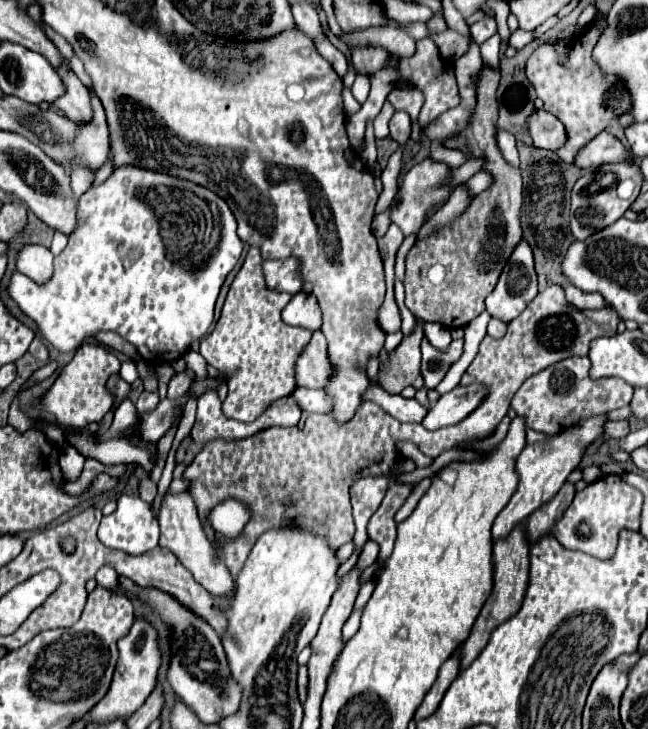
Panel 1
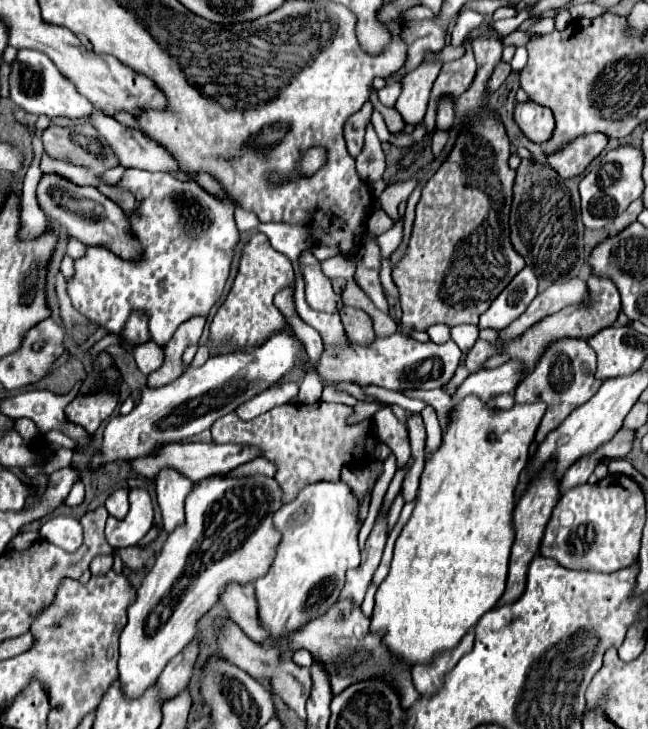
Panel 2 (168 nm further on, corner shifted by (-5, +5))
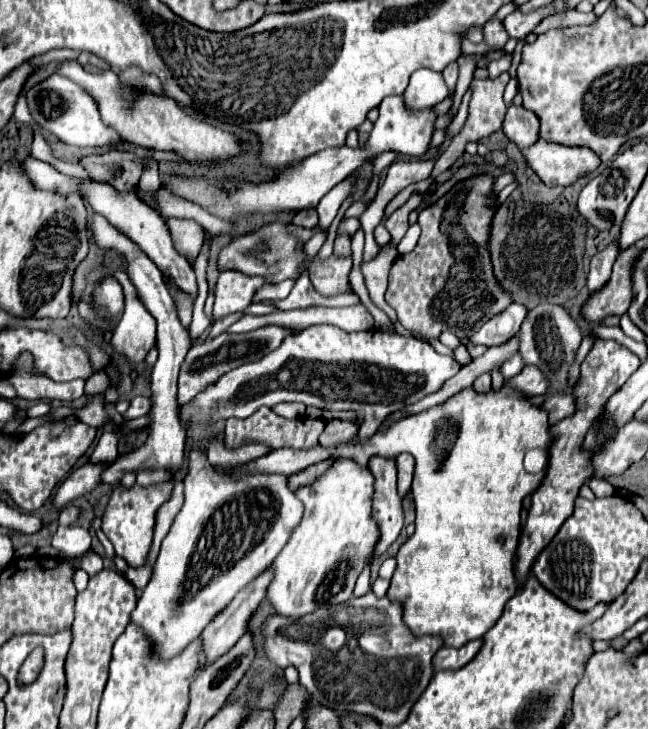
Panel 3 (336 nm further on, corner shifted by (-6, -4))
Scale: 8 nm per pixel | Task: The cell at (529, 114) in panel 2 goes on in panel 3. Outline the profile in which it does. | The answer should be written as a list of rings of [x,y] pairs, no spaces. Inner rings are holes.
[[[510,106],[502,124],[504,134],[516,142],[520,148],[530,148],[538,142],[540,118],[522,106]]]

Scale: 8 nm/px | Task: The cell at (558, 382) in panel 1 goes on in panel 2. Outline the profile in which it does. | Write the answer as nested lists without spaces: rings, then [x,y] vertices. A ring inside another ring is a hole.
[[[559,339],[559,343],[551,343],[547,351],[543,353],[543,359],[535,365],[535,371],[531,371],[515,389],[515,401],[517,403],[535,403],[543,401],[547,403],[547,413],[537,429],[537,443],[543,443],[543,439],[549,435],[551,429],[559,427],[567,415],[575,407],[581,407],[587,403],[597,389],[601,387],[601,381],[595,379],[595,351],[587,345],[585,339]]]

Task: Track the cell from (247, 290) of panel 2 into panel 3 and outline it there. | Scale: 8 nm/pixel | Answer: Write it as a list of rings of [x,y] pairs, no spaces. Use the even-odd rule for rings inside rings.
[[[224,270],[218,278],[214,290],[214,320],[222,320],[224,316],[246,310],[258,288],[266,284],[264,276],[246,276],[238,270]]]

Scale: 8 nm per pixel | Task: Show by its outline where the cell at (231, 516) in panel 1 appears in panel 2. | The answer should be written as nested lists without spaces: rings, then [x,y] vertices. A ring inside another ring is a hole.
[[[265,475],[211,477],[193,485],[185,501],[185,523],[167,535],[155,565],[145,575],[141,587],[137,589],[137,599],[127,611],[129,623],[119,639],[119,679],[127,697],[141,697],[143,691],[157,681],[169,659],[195,637],[199,619],[219,601],[229,583],[247,585],[269,571],[271,559],[275,559],[275,545],[281,539],[273,525],[273,513],[279,511],[281,505],[281,487],[275,479]]]

